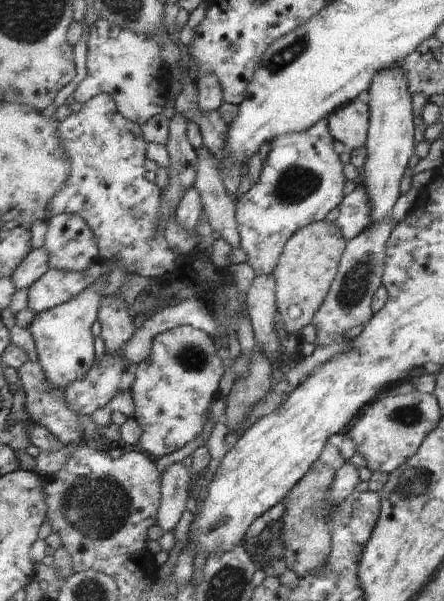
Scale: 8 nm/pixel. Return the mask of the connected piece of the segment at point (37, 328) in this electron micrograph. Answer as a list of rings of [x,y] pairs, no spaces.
[[[105,275],[75,299],[36,314],[29,325],[37,349],[37,361],[43,367],[49,383],[55,389],[66,390],[71,383],[83,379],[95,363],[97,353],[95,353],[95,337],[91,327],[97,321],[101,301],[106,297],[106,295],[103,295],[103,291],[105,291],[107,279],[109,277]]]

